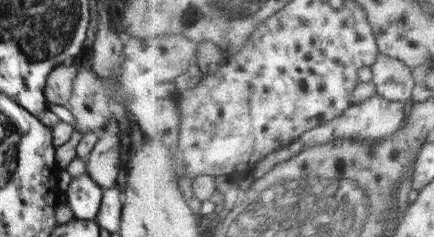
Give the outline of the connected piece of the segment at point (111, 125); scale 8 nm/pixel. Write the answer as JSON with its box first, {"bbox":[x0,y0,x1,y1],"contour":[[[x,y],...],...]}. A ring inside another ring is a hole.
{"bbox":[84,118,121,190],"contour":[[[114,118],[103,125],[103,134],[98,137],[84,162],[85,172],[102,190],[116,186],[121,169],[119,153],[119,127]]]}

